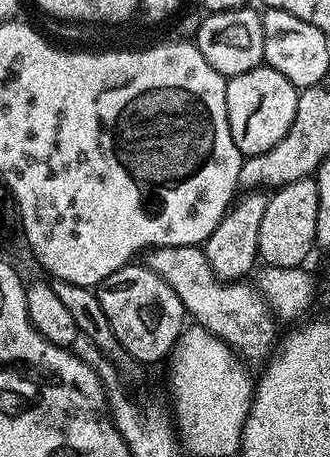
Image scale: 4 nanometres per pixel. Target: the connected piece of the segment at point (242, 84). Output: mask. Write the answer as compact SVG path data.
M258 66L238 76L228 77L225 81L227 94L227 122L231 126L231 138L241 151L242 157L258 156L271 150L291 130L291 122L297 113L297 97L299 90L283 74L268 66Z

